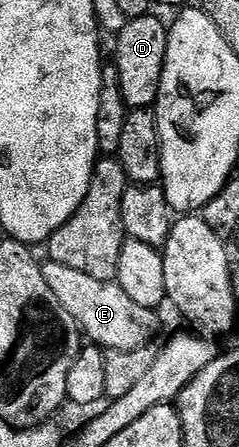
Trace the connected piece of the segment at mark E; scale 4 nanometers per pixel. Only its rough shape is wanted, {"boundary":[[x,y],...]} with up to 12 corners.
{"boundary":[[45,260],[54,299],[91,344],[153,344],[157,310],[115,281]]}

